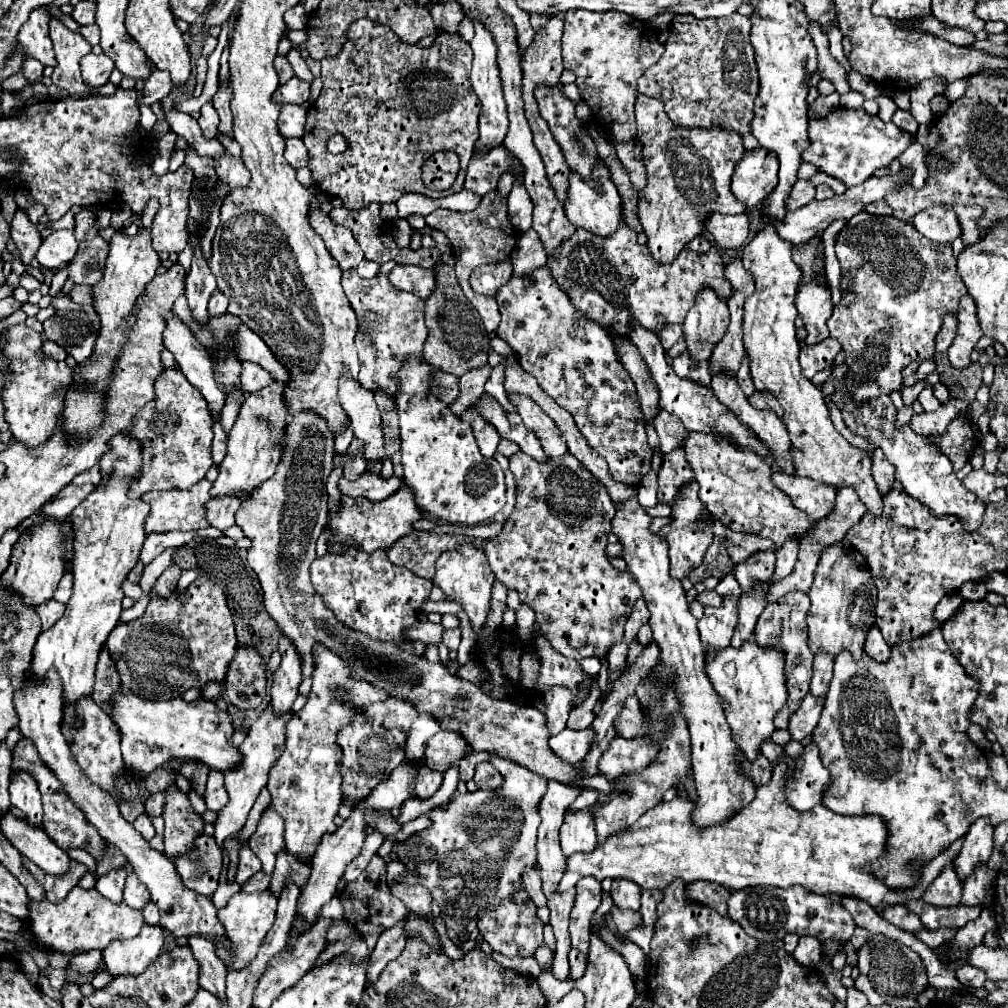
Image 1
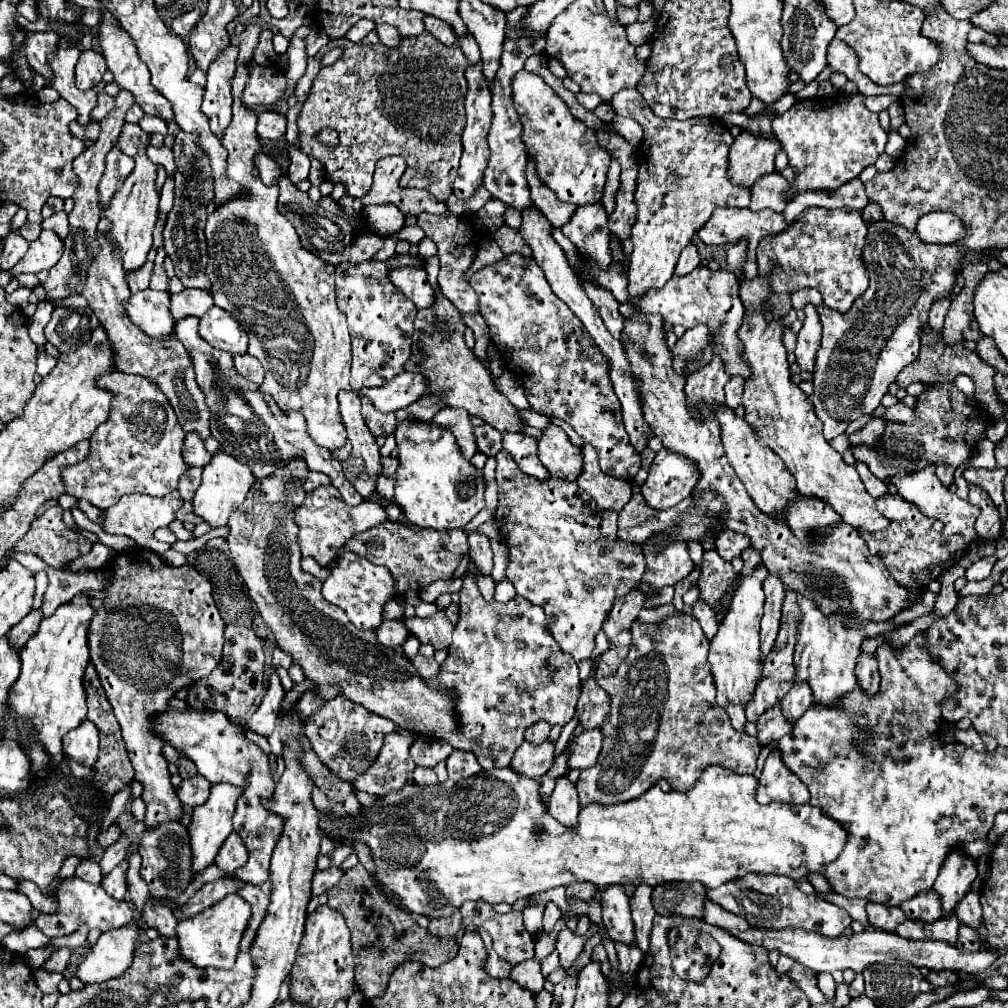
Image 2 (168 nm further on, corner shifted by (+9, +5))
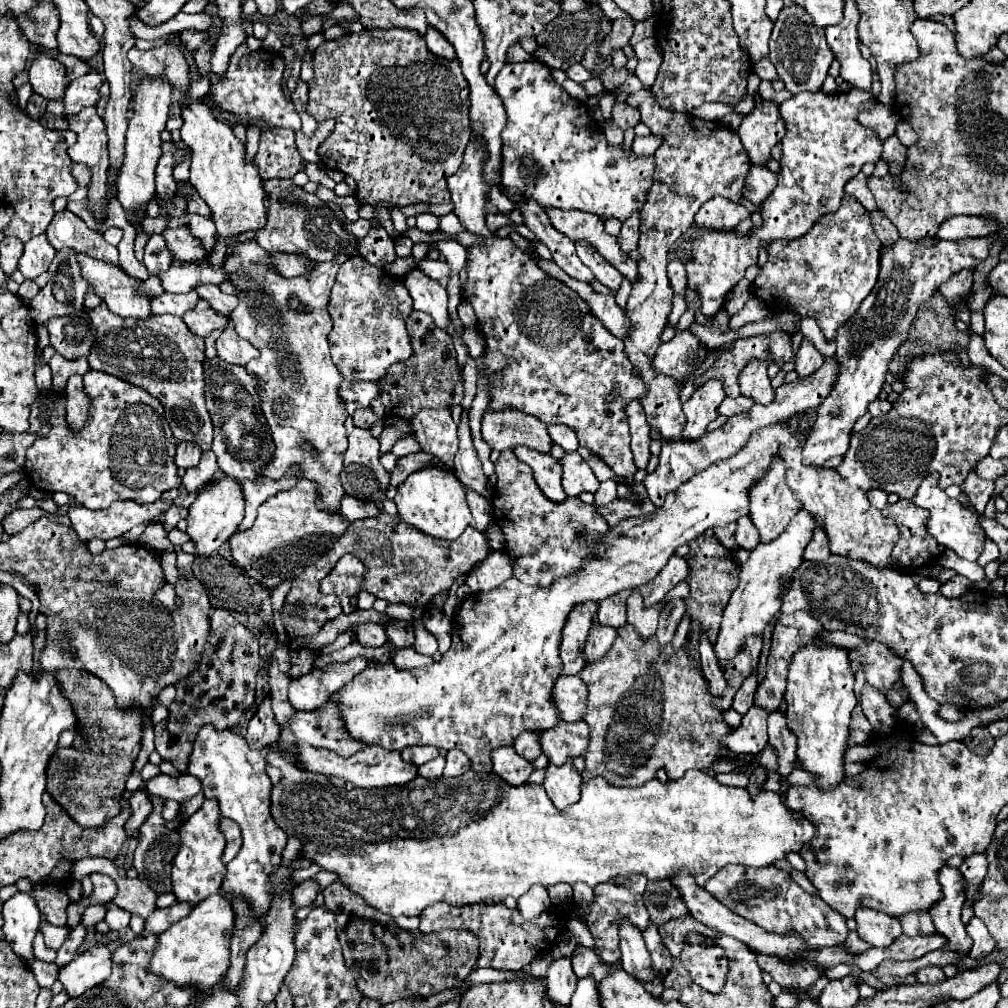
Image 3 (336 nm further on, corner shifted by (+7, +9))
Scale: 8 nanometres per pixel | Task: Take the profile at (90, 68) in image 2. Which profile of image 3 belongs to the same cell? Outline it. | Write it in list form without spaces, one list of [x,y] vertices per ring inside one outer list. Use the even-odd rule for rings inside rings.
[[[91,69],[89,75],[81,77],[81,79],[75,79],[65,97],[63,97],[63,105],[65,105],[65,117],[71,117],[71,115],[77,115],[83,107],[91,107],[91,105],[97,105],[99,101],[99,87],[101,87],[101,75]]]

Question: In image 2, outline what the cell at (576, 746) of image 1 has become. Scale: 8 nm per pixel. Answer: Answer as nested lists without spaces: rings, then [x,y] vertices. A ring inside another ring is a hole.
[[[547,739],[539,745],[523,741],[511,761],[511,767],[517,773],[523,773],[531,779],[539,779],[553,765],[553,759],[555,759],[555,743],[553,741]]]

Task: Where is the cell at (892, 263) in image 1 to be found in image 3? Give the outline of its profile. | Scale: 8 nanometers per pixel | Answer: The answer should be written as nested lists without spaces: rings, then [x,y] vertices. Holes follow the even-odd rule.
[[[987,237],[979,241],[941,241],[923,239],[895,243],[895,249],[881,249],[881,273],[875,289],[861,303],[857,313],[839,329],[835,335],[837,353],[835,359],[843,361],[843,373],[831,389],[829,397],[817,407],[819,417],[813,431],[807,435],[803,445],[803,463],[819,467],[831,457],[839,457],[849,449],[849,437],[855,421],[867,413],[869,403],[873,403],[885,383],[885,373],[895,351],[907,341],[911,321],[923,301],[935,293],[935,289],[947,281],[953,273],[965,267],[977,267],[987,255],[989,245],[997,237]]]

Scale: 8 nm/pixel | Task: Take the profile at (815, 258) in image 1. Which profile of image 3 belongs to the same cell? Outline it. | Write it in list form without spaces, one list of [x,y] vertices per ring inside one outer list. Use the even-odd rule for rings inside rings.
[[[843,195],[843,203],[835,213],[829,213],[827,217],[821,217],[819,223],[815,223],[815,229],[807,233],[807,237],[801,237],[799,241],[773,241],[769,249],[767,263],[759,269],[757,279],[753,281],[753,295],[767,305],[767,307],[785,307],[789,311],[799,313],[801,317],[813,317],[823,331],[827,341],[835,339],[837,329],[859,309],[863,299],[871,293],[871,289],[877,283],[879,277],[879,257],[881,257],[881,245],[875,237],[869,211],[865,211],[859,201],[855,201],[851,195]]]

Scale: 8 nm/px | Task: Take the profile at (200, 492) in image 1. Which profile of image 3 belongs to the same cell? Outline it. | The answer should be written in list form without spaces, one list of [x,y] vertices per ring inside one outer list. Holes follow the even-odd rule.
[[[115,501],[103,511],[91,511],[83,507],[69,507],[67,517],[79,535],[79,543],[87,543],[93,537],[113,539],[131,531],[135,525],[147,523],[153,517],[161,517],[171,503],[155,501],[151,505],[135,505],[133,501]]]

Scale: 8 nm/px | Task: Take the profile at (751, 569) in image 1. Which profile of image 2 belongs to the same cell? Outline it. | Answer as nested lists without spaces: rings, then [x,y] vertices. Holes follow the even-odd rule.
[[[725,529],[715,541],[715,547],[717,547],[717,553],[723,557],[723,561],[731,561],[733,557],[739,557],[745,549],[749,549],[751,541],[741,533]]]

